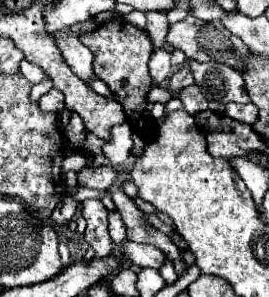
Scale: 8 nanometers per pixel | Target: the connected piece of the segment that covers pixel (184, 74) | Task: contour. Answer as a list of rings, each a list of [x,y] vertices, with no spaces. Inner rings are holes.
[[[183,65],[179,71],[175,71],[173,75],[171,75],[171,79],[169,79],[169,89],[171,91],[183,91],[185,87],[189,87],[189,85],[193,85],[193,75],[191,75],[191,71],[189,71],[189,65]]]

